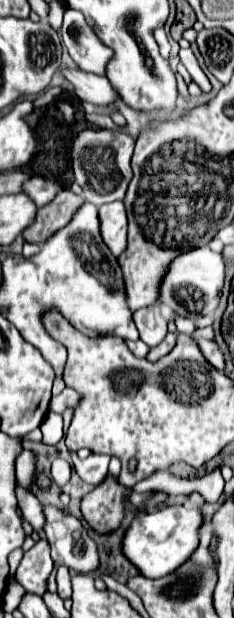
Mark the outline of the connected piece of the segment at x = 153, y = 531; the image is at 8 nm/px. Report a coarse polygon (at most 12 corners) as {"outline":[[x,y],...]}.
{"outline":[[200,509],[138,515],[124,555],[144,577],[170,575],[198,549]]}

